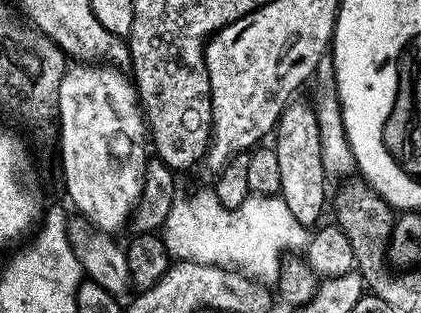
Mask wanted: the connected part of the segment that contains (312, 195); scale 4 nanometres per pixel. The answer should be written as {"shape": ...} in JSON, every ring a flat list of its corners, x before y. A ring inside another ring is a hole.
{"shape":[[295,99,286,106,272,134,272,148,280,163,280,196,284,203,300,224,317,226,317,221,322,217,322,208,326,205,328,176,321,158,320,127,317,125,315,106,310,101]]}

